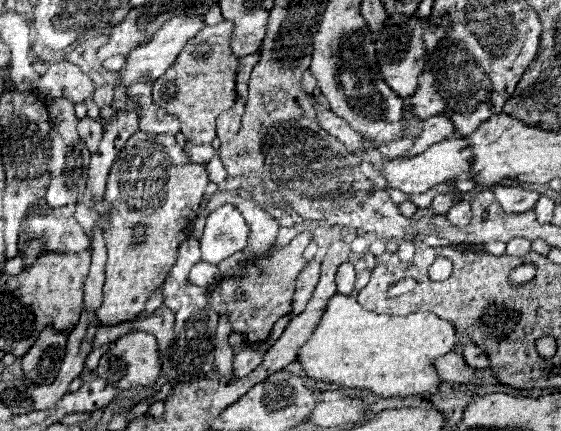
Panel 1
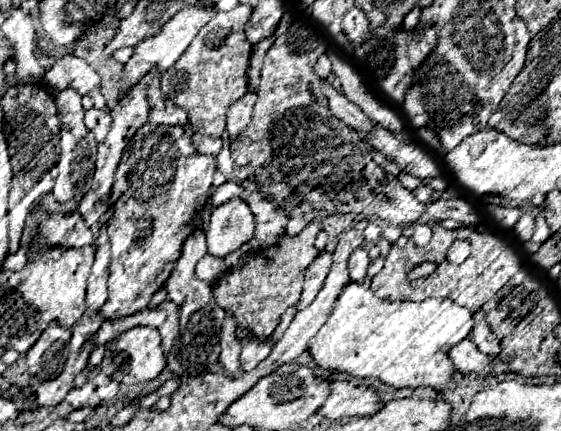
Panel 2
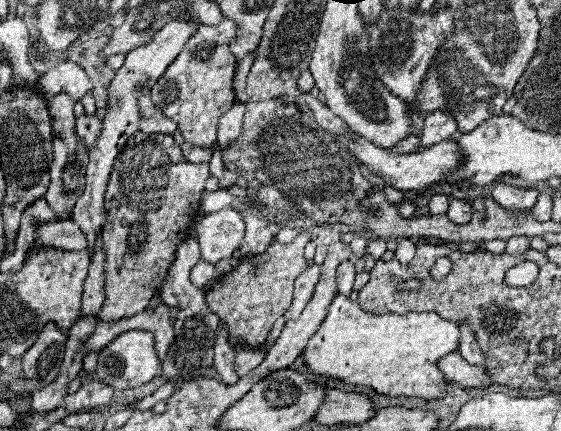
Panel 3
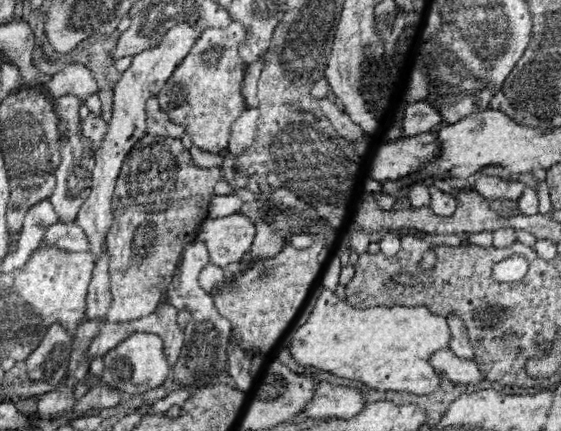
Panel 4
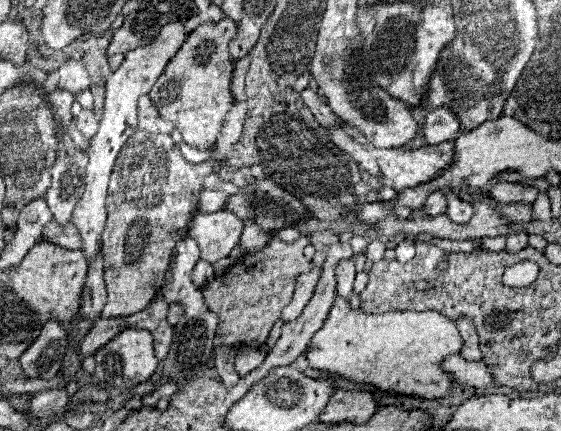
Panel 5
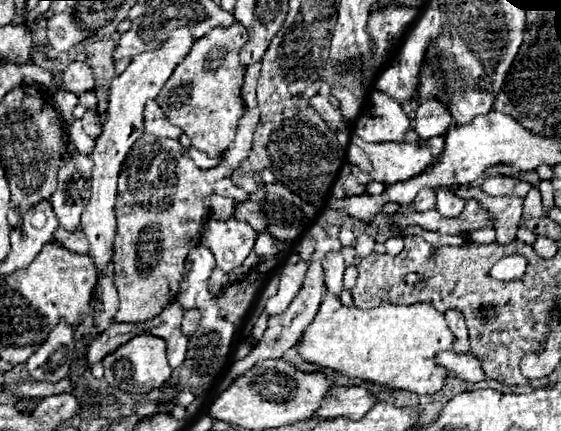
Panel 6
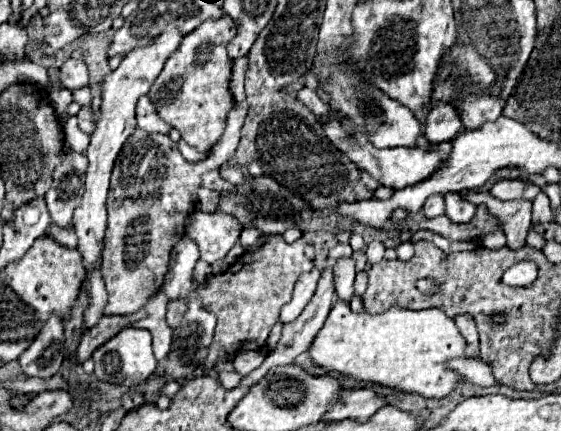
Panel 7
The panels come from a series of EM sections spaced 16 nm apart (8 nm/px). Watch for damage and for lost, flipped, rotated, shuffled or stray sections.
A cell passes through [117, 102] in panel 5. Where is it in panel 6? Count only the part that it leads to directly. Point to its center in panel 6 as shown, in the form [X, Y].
[126, 99]

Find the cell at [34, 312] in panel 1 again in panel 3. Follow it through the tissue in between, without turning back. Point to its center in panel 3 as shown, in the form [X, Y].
[11, 308]

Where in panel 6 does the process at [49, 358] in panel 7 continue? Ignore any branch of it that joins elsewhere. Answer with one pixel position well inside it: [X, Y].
[50, 363]

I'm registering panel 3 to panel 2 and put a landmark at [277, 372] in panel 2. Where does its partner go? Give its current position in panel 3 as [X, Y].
[270, 379]

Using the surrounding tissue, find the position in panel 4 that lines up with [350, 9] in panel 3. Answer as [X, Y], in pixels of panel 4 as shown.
[366, 16]

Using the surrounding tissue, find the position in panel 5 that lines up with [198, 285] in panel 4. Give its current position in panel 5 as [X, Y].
[190, 281]

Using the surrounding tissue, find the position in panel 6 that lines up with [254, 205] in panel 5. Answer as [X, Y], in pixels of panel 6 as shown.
[267, 212]

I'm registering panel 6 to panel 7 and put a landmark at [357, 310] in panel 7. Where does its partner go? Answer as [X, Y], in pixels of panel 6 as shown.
[348, 305]

